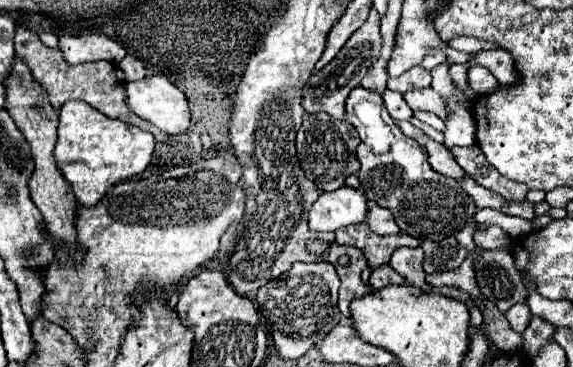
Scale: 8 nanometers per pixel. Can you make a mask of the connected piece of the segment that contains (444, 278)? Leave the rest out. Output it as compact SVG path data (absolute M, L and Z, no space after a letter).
M476 248L472 254L468 254L466 262L462 262L456 270L440 272L440 274L428 274L426 276L428 286L432 286L432 290L438 290L442 286L454 286L454 288L460 288L474 298L482 298L482 294L476 286L476 274L474 274L474 266L472 266L472 260L476 260L478 252L482 252L482 250Z

